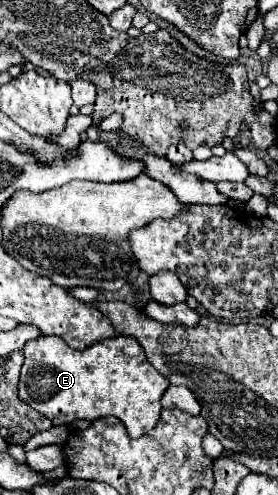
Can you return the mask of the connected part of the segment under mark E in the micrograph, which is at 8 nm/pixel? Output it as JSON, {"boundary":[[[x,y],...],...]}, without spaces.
{"boundary":[[[39,336],[37,340],[29,340],[29,344],[25,344],[25,364],[19,380],[19,398],[47,416],[55,426],[65,426],[73,420],[115,416],[127,428],[129,436],[139,438],[153,430],[153,424],[157,424],[163,410],[161,396],[167,388],[169,380],[149,364],[145,352],[141,352],[141,346],[131,336],[113,336],[99,340],[83,352],[69,348],[59,336]]]}

